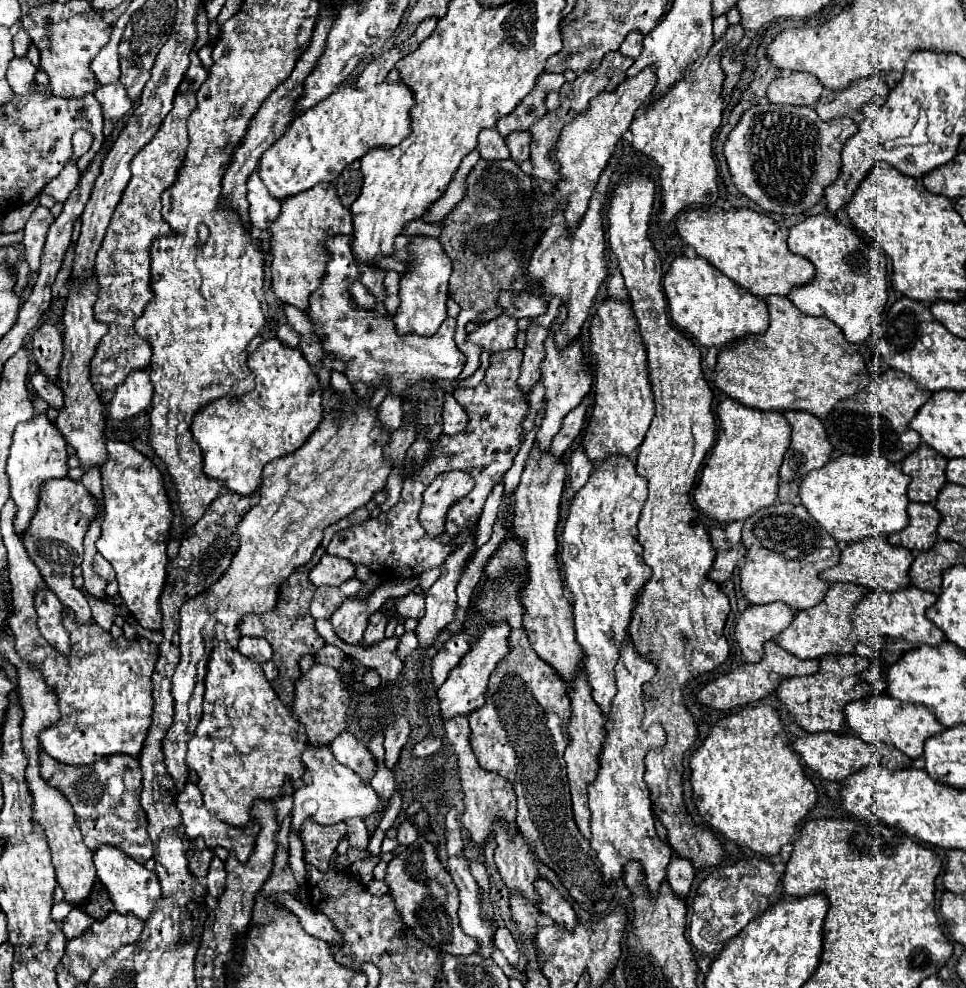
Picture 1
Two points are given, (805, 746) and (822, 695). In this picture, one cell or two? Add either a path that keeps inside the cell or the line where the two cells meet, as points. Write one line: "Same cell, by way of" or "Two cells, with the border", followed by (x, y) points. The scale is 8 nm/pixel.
Two cells, with the border (808, 734), (822, 732), (845, 734), (849, 731)

